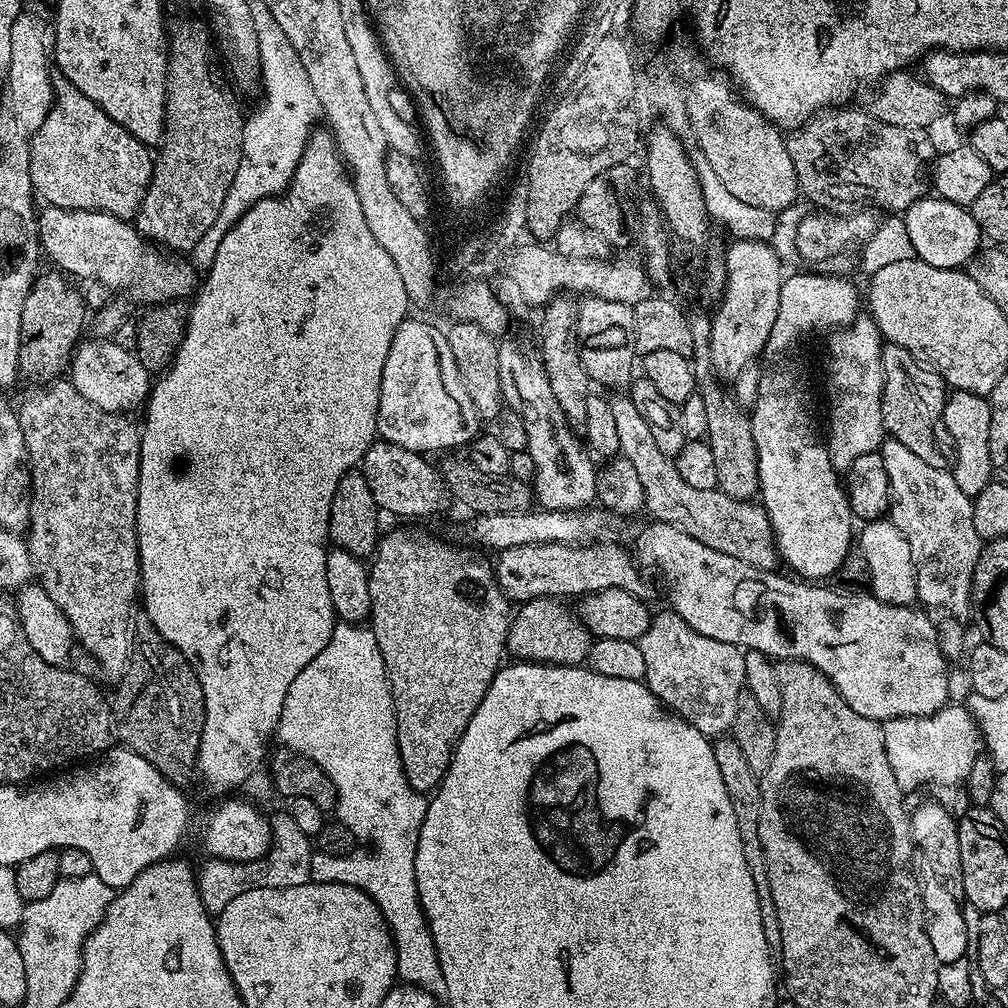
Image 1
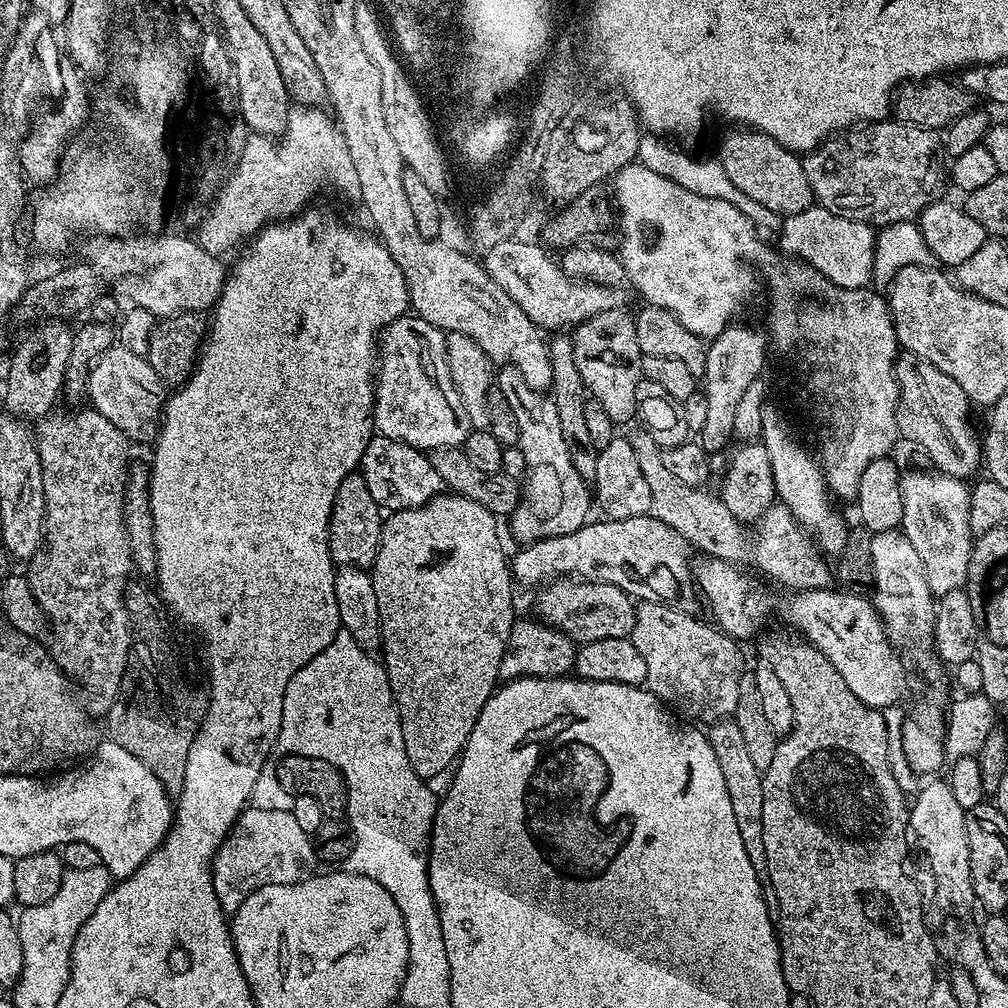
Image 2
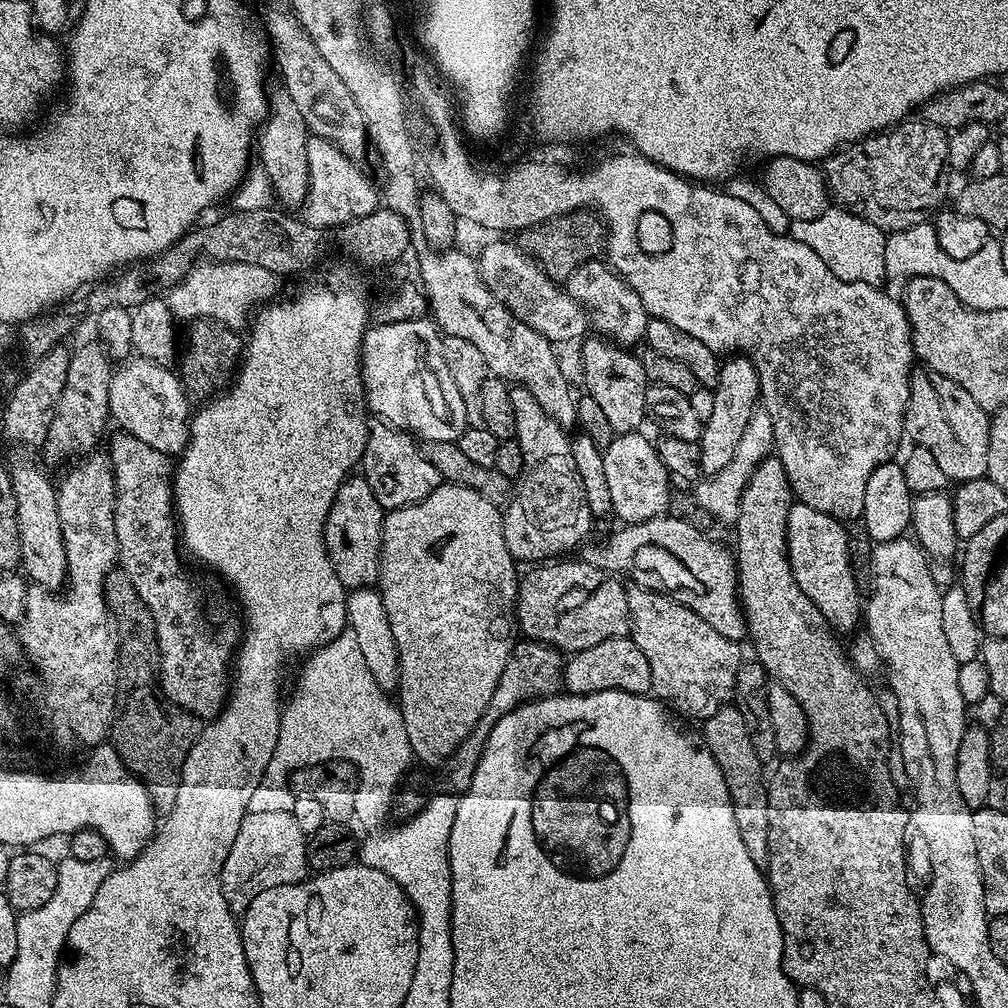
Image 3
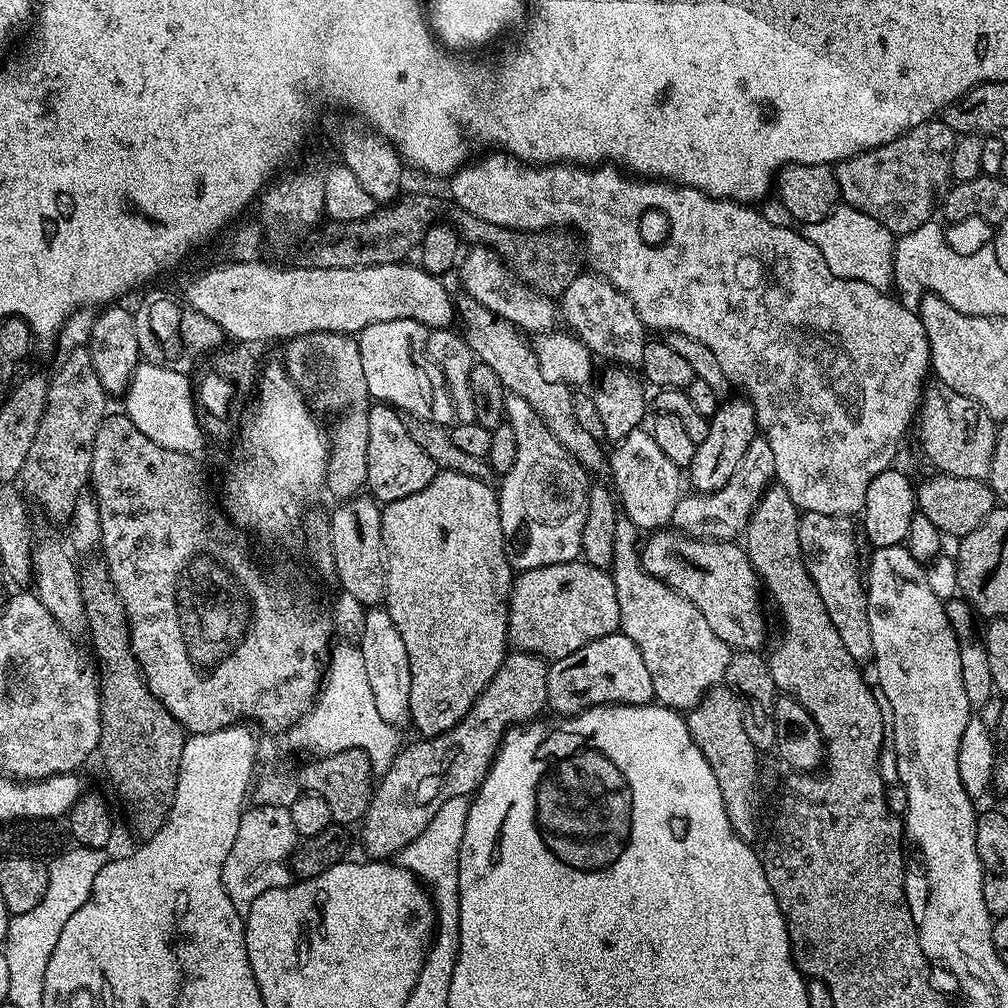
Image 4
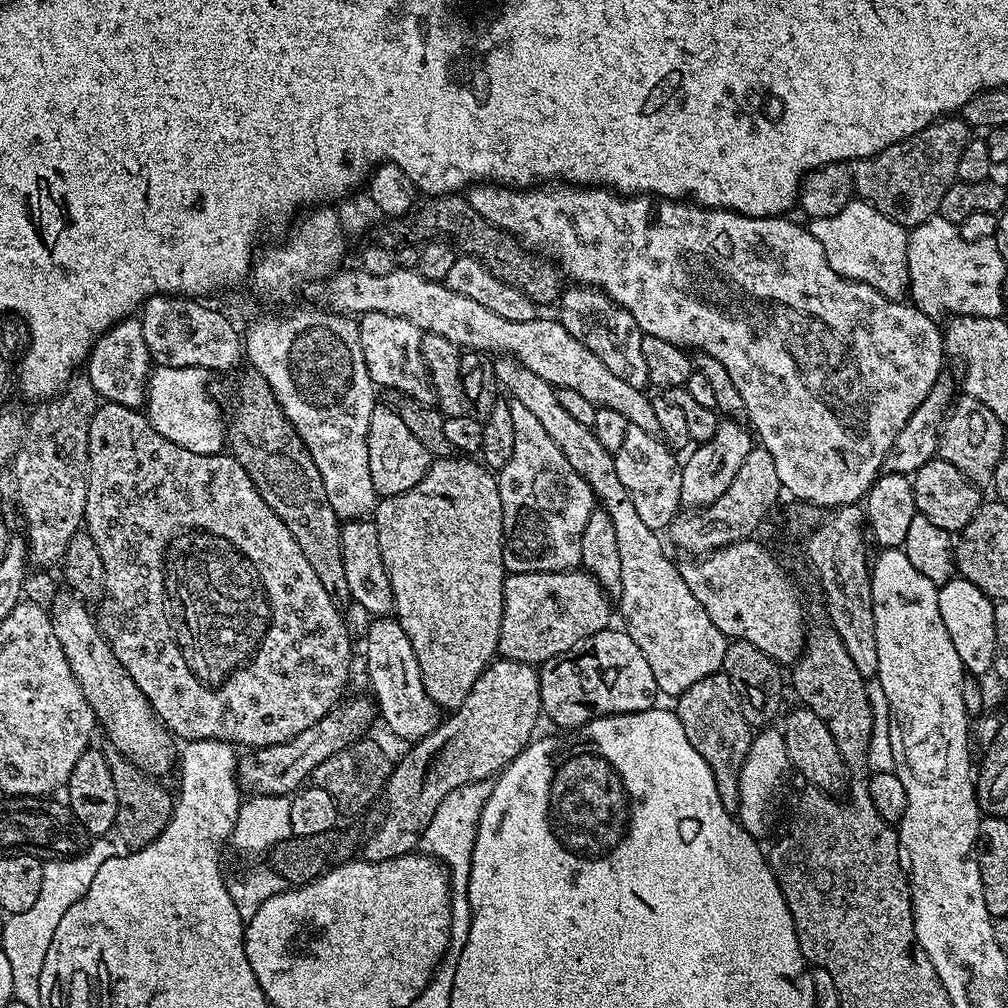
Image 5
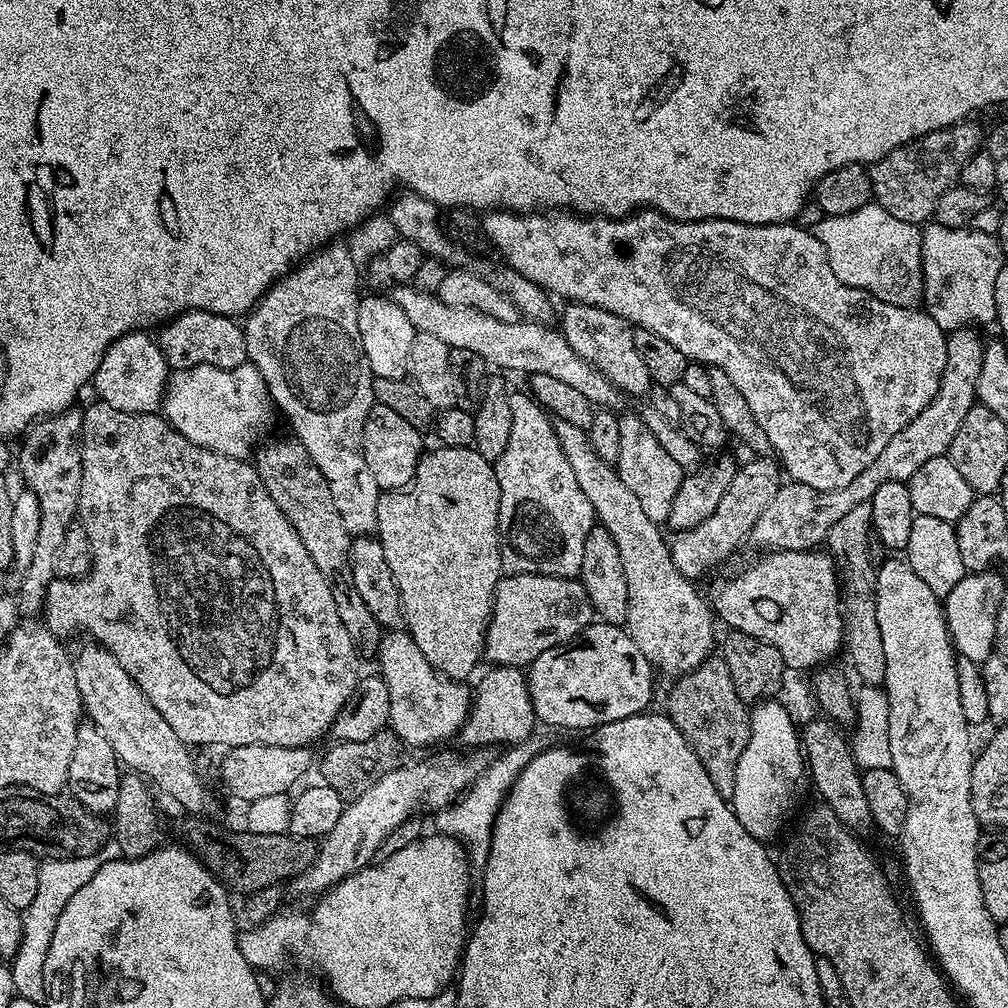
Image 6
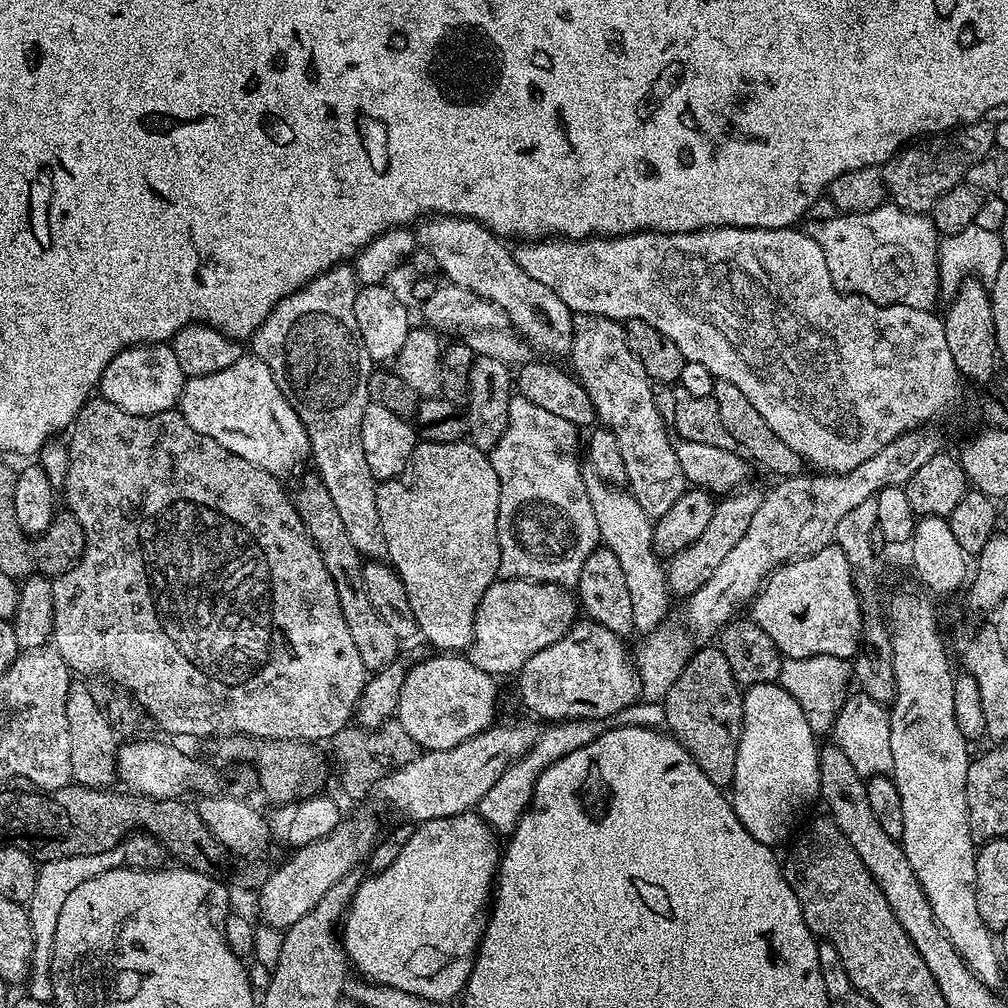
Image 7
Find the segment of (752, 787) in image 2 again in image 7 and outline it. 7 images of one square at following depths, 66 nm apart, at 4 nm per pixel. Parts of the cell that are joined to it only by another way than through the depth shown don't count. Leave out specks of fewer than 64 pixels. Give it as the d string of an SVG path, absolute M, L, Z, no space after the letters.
M718 646L697 647L662 703L667 731L691 754L702 774L706 774L714 786L731 789L740 731L744 725L744 698L741 685L736 683L730 670L730 662L726 662L726 654L722 654Z

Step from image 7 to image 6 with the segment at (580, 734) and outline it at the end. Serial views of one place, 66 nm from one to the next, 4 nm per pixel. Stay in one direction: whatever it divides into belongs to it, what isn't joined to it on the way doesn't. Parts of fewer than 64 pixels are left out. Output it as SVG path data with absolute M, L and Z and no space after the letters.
M533 734L520 744L511 745L507 750L501 751L504 753L497 760L493 759L489 763L488 767L480 773L480 777L473 782L471 788L456 803L435 813L435 831L441 836L452 836L469 849L483 849L492 839L492 826L496 823L496 815L500 812L500 807L504 805L508 791L514 786L514 782L520 777L524 767L539 752L544 751L545 747L546 741L540 737L540 734Z

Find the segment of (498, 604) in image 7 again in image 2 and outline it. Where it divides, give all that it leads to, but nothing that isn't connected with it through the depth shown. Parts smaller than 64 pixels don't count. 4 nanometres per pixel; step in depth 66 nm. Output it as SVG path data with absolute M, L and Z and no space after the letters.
M557 578L544 590L536 604L540 611L539 619L566 633L577 645L598 642L602 638L631 637L636 621L636 604L624 588L593 580Z

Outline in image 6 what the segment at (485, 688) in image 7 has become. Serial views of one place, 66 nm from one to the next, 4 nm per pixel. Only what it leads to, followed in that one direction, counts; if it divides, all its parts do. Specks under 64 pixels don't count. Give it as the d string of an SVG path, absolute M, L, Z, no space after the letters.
M388 630L381 635L379 656L378 675L389 688L388 723L396 739L416 748L440 744L451 736L453 739L468 719L468 709L472 707L473 693L469 685L467 688L467 683L440 675L430 662L426 662L422 650L418 650L412 637L404 630Z

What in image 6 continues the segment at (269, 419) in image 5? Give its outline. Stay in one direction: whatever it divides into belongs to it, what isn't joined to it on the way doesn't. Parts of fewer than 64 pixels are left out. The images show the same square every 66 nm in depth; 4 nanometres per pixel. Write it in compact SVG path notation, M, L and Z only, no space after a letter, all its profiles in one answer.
M295 438L287 439L272 440L269 444L261 443L259 445L260 453L254 457L256 473L262 478L270 498L274 498L274 502L278 502L278 510L282 510L282 514L286 514L290 526L294 526L294 530L298 530L298 538L302 538L302 546L306 546L310 558L314 558L314 566L318 566L318 570L322 570L322 574L330 586L330 594L334 594L334 607L338 610L338 618L342 622L342 626L346 626L346 634L350 634L350 638L361 653L375 653L380 647L382 629L374 618L374 614L370 614L366 602L362 602L362 597L358 595L358 589L355 588L352 581L350 550L354 538L346 530L346 525L342 522L342 514L338 514L338 506L334 506L334 497L330 495L330 486L326 482L322 470L318 470L318 466L314 466L314 462L310 458L310 454L306 454L306 446L302 446L300 441Z

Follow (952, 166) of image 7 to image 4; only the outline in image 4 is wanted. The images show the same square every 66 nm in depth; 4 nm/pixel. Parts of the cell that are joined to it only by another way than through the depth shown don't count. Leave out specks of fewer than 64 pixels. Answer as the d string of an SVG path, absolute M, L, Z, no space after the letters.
M933 118L902 133L894 142L839 161L835 169L841 201L870 214L897 237L917 230L937 215L938 205L953 183L950 154L954 154L957 139L958 134L944 119Z

